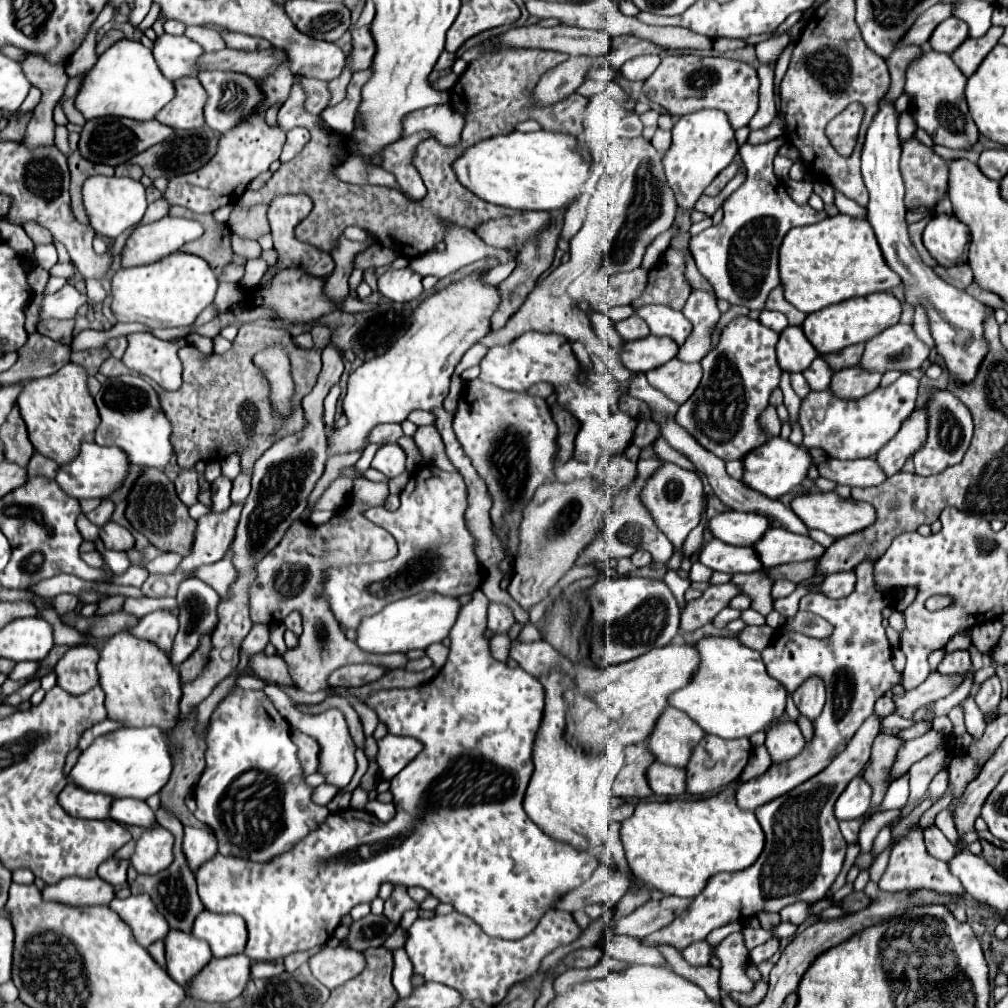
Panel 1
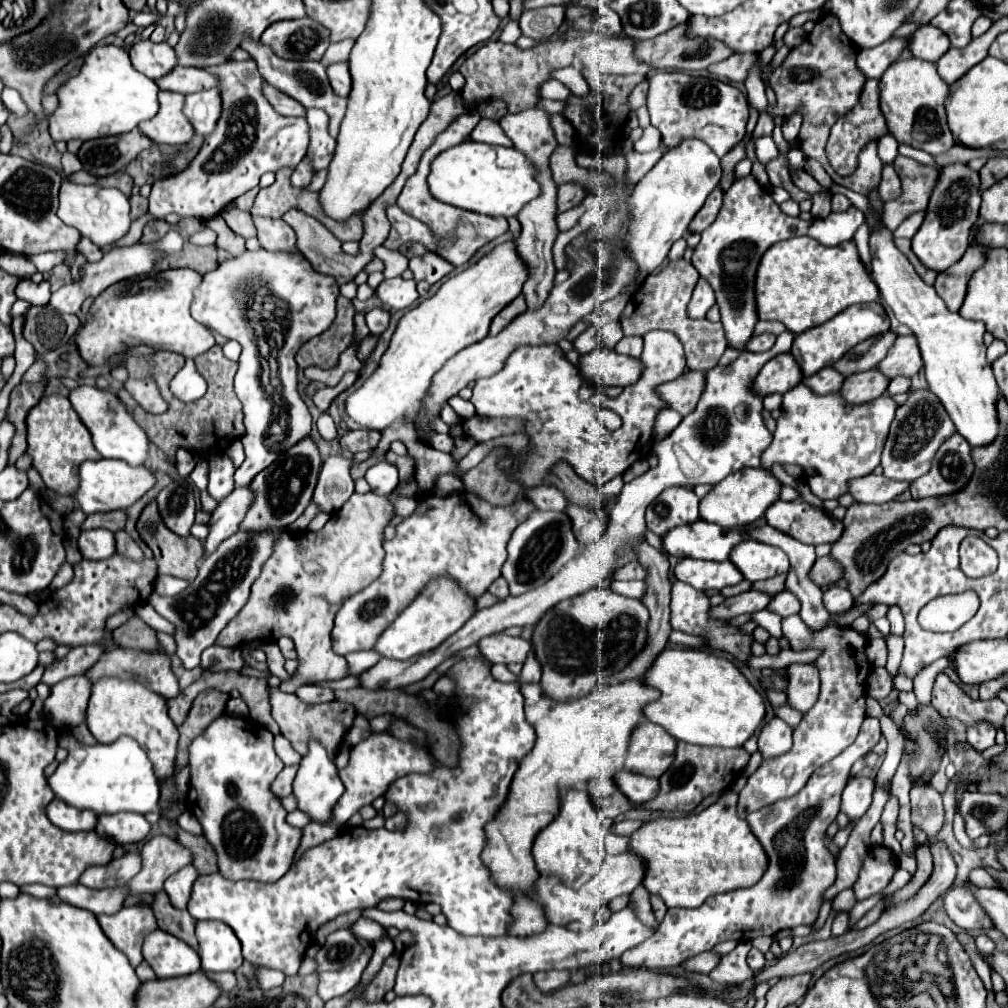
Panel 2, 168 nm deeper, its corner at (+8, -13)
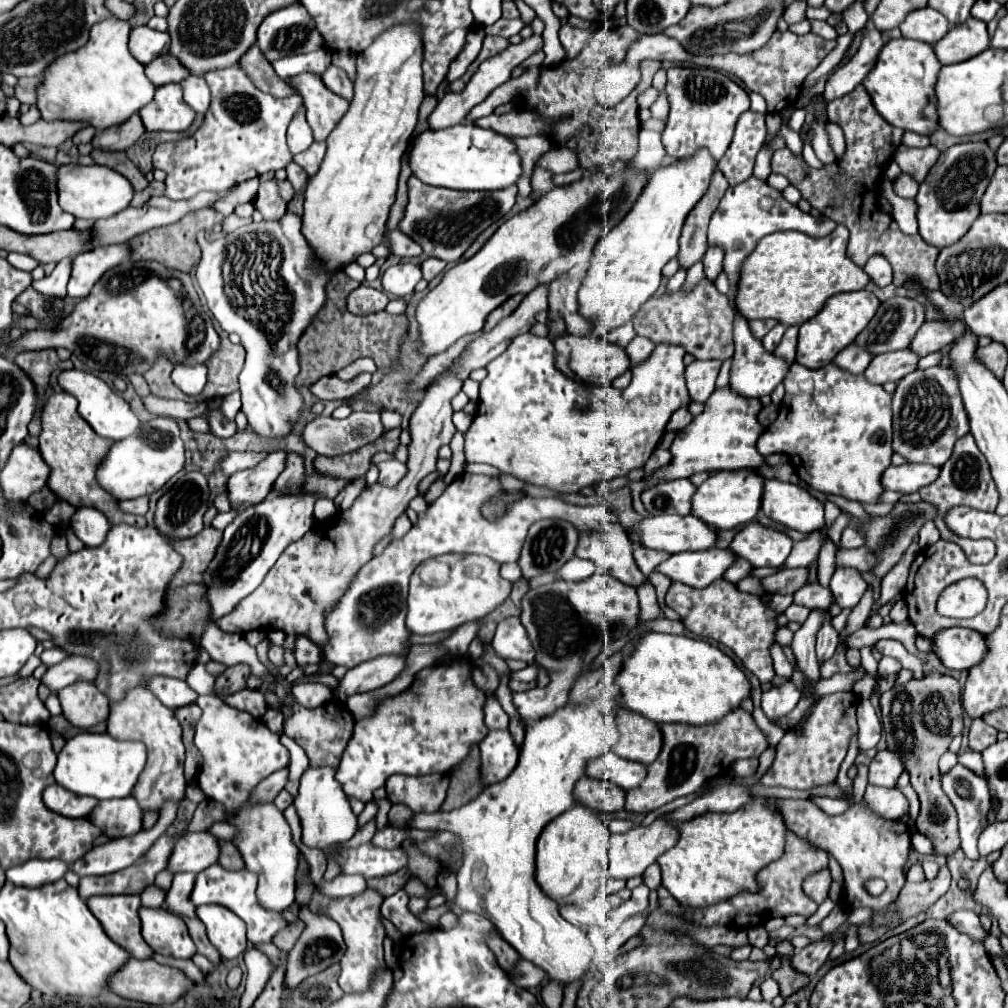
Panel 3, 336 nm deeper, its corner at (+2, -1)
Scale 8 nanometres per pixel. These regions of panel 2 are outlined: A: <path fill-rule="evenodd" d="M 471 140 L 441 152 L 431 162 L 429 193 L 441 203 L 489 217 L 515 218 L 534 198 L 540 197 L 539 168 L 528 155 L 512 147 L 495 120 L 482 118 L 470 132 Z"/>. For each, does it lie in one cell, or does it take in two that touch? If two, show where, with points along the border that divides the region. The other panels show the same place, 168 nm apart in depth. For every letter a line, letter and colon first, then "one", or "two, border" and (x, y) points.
A: two, border (471, 139), (491, 143), (511, 147)

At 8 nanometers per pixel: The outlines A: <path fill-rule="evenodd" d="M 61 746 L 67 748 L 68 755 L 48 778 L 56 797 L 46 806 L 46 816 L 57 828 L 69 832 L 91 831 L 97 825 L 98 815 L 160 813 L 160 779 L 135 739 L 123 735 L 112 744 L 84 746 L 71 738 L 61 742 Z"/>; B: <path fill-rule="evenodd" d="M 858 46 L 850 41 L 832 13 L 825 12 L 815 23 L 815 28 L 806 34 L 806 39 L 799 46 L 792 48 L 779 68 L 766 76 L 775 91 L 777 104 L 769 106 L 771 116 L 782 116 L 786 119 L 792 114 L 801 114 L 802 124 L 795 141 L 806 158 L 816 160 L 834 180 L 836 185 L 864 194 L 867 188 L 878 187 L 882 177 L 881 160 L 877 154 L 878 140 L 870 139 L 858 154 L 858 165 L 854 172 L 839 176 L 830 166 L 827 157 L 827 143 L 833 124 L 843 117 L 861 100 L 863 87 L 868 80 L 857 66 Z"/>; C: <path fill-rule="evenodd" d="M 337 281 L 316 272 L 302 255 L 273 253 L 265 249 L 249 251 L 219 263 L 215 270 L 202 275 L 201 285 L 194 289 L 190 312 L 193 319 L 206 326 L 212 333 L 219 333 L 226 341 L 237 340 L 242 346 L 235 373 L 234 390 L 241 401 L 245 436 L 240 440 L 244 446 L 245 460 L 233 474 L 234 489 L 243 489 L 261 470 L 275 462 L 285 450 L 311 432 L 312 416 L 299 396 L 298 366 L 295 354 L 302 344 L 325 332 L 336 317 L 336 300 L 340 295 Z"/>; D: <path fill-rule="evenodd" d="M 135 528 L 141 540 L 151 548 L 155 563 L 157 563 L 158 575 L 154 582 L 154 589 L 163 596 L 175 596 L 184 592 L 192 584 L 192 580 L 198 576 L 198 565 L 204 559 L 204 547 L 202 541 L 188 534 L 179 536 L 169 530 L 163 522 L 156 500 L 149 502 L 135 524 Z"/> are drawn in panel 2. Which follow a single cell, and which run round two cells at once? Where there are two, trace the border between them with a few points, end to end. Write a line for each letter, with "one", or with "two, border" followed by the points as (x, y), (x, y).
A: two, border (55, 797), (59, 797), (77, 808), (87, 808), (98, 814)
B: one
C: one
D: two, border (158, 575), (167, 574), (191, 581)

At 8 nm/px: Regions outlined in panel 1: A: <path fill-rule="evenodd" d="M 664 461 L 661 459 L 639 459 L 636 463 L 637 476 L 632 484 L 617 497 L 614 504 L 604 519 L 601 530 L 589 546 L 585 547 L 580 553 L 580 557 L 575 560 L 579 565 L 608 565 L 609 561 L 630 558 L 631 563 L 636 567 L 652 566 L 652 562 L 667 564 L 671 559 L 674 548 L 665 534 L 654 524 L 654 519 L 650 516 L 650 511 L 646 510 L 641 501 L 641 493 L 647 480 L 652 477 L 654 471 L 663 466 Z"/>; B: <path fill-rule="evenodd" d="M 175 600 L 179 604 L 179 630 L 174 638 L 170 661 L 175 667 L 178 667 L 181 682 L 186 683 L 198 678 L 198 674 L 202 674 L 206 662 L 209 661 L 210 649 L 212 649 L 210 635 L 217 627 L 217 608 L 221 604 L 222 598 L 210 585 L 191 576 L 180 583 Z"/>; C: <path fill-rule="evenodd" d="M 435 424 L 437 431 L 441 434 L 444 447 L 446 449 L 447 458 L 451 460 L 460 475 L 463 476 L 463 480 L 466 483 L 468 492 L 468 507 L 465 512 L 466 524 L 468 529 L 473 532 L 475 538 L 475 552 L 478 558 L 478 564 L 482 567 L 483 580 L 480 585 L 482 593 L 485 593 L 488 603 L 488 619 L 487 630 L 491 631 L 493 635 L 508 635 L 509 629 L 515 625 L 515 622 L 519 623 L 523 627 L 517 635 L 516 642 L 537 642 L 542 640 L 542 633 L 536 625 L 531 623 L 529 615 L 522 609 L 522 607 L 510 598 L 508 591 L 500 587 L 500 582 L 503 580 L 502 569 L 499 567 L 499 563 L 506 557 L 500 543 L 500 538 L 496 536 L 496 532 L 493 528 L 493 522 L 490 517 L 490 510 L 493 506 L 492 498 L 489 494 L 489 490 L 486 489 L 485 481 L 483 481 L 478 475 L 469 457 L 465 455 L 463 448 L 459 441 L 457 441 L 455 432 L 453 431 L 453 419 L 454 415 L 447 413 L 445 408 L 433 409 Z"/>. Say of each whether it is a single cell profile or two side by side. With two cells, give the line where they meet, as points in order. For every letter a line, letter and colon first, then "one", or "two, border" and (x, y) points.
A: two, border (629, 557), (636, 550), (643, 549), (653, 561)
B: two, border (209, 636), (206, 635), (199, 642), (198, 647), (177, 666)
C: two, border (490, 603), (499, 602), (506, 605), (511, 610), (515, 621)

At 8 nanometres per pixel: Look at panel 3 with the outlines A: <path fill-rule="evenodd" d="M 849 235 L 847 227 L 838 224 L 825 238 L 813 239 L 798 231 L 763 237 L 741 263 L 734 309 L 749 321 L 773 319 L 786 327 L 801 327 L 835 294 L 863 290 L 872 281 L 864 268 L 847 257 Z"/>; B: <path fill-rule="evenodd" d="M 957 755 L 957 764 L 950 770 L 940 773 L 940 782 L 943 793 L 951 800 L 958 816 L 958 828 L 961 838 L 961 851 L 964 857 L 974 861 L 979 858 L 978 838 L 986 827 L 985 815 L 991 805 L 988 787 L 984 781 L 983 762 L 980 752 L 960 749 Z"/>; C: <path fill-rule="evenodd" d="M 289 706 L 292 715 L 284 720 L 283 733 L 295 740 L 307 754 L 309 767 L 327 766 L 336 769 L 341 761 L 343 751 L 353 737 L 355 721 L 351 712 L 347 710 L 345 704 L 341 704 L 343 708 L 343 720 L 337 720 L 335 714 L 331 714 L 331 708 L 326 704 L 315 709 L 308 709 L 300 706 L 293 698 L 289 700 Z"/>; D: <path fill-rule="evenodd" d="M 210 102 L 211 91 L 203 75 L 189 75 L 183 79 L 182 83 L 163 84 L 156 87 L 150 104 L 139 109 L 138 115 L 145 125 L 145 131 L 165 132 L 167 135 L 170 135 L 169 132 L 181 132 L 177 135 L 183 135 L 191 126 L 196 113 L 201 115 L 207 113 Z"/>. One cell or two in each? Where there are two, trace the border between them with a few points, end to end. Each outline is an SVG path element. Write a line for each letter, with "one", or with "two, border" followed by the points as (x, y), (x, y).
A: one
B: two, border (957, 763), (969, 767), (983, 777)
C: one
D: two, border (180, 83), (184, 101), (196, 112)

